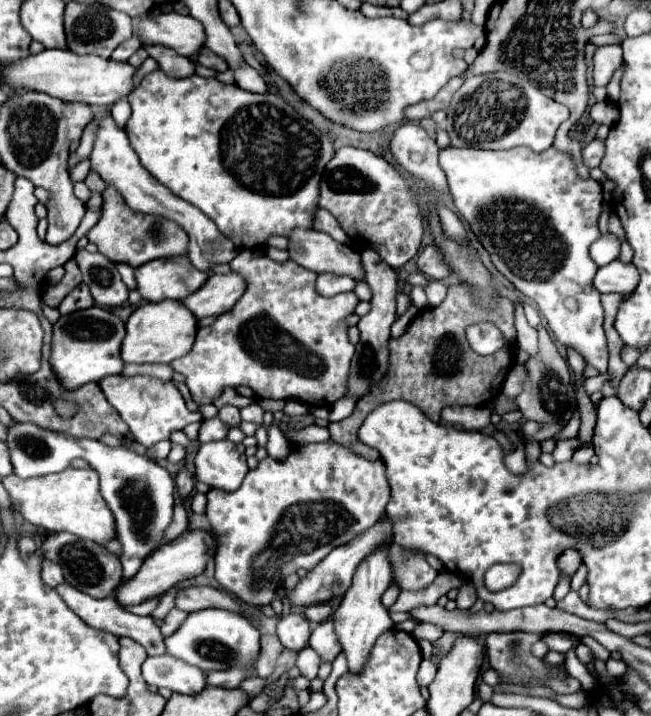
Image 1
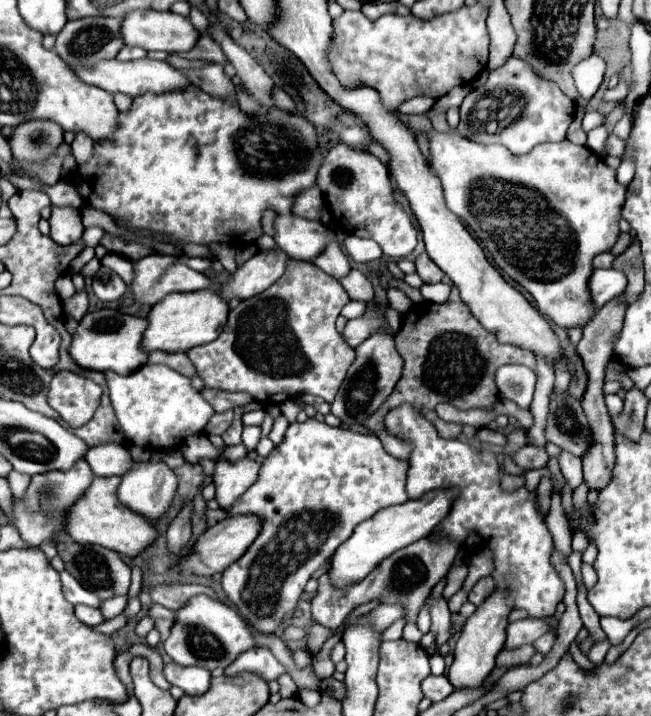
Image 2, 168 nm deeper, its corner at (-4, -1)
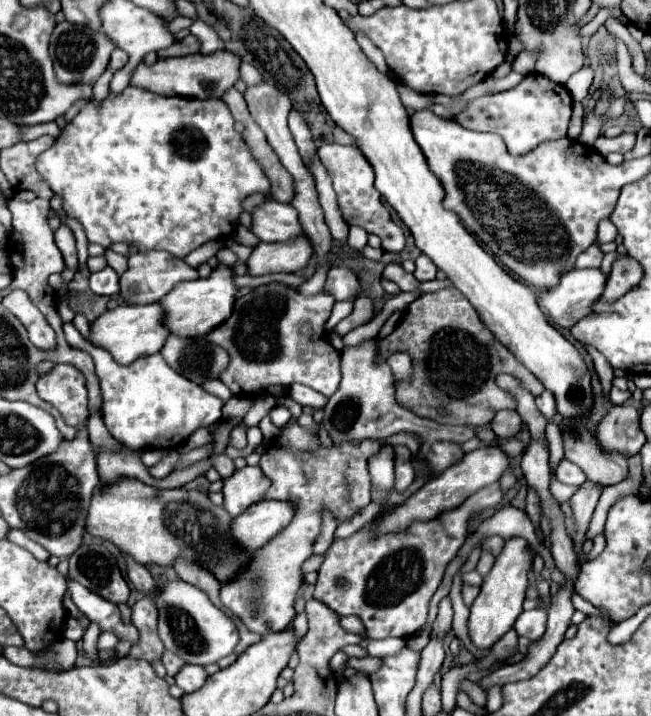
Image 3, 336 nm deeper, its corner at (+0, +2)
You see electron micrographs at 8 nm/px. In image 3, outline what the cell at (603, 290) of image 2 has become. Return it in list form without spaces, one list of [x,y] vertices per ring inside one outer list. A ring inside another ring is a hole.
[[[574,269],[560,277],[556,289],[538,293],[540,305],[556,325],[570,329],[592,311],[594,301],[604,293],[606,279],[608,275],[600,269]]]

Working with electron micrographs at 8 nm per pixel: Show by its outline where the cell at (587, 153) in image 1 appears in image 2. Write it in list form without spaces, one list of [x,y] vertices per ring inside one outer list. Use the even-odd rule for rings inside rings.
[[[610,134],[608,136],[608,142],[606,142],[606,154],[612,154],[612,156],[622,156],[626,148],[626,140],[618,138],[616,134]]]

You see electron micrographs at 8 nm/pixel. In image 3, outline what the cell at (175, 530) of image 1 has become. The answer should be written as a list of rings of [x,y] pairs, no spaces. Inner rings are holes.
[[[112,631],[102,633],[98,638],[97,648],[99,650],[113,649],[116,647],[119,640]]]

